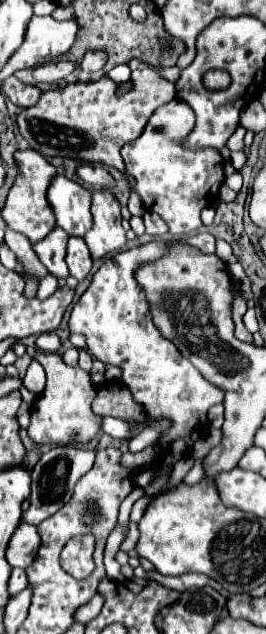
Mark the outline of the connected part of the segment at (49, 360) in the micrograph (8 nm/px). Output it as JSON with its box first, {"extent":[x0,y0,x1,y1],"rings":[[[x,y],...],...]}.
{"extent":[27,352,101,444],"rings":[[[37,352],[35,360],[41,362],[47,374],[47,386],[39,400],[33,404],[31,424],[27,428],[31,440],[37,444],[71,444],[83,442],[87,444],[99,434],[101,418],[91,414],[91,402],[95,398],[95,386],[89,378],[89,372],[81,370],[79,366],[67,366],[57,352]]]}

